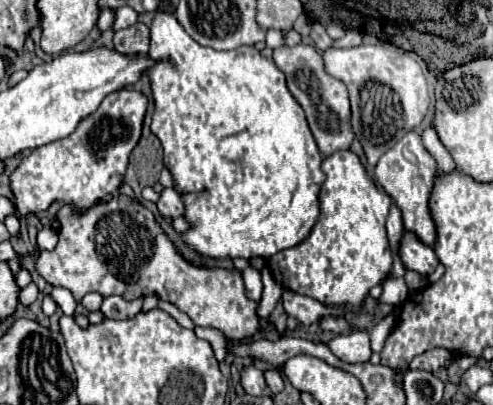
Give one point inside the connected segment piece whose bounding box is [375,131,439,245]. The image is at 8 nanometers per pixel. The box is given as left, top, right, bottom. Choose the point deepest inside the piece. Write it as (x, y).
(407, 172)

